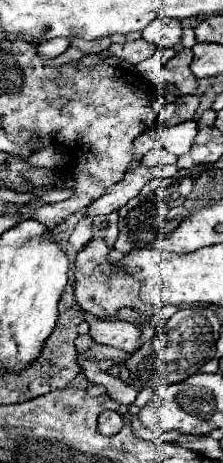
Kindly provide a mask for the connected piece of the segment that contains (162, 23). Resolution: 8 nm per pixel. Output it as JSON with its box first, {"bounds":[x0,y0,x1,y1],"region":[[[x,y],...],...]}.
{"bounds":[143,17,181,49],"region":[[[159,17],[155,21],[151,21],[145,29],[143,29],[143,37],[157,45],[159,49],[163,47],[173,47],[179,43],[181,39],[181,23],[177,19],[171,17]]]}

